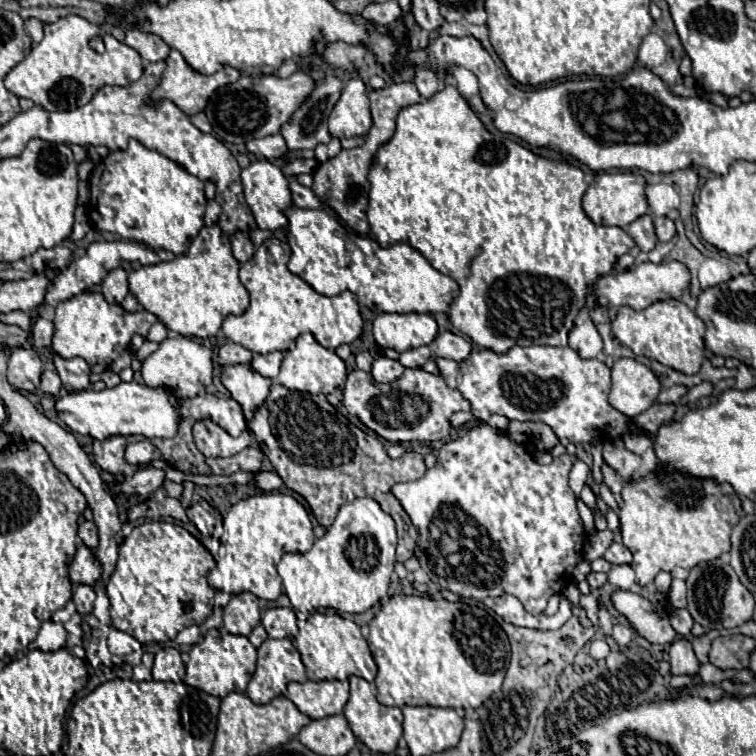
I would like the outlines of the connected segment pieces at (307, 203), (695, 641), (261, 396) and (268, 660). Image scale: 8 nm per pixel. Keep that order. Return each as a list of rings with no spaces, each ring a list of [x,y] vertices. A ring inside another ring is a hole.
[[[290,177],[290,191],[292,191],[292,201],[298,207],[304,207],[304,209],[322,209],[324,207],[324,201],[320,201],[320,197],[312,189],[300,185],[296,181],[296,177]]]
[[[712,629],[712,631],[708,631],[708,633],[702,635],[702,637],[692,637],[692,645],[694,645],[696,657],[698,657],[700,663],[706,663],[708,651],[710,651],[710,643],[712,643],[712,639],[718,637],[718,635],[724,635],[724,633],[718,631],[718,629]]]
[[[232,365],[230,369],[222,369],[222,383],[242,405],[244,413],[252,415],[268,397],[272,379],[262,377],[250,365]]]
[[[266,639],[258,647],[258,667],[248,683],[246,695],[262,705],[286,693],[290,681],[304,683],[306,671],[300,653],[290,639]]]

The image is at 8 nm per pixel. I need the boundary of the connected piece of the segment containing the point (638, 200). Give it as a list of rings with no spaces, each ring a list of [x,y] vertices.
[[[616,171],[616,173],[598,173],[594,181],[590,183],[588,191],[582,197],[582,207],[586,215],[596,223],[596,225],[616,225],[616,227],[626,227],[634,219],[642,217],[648,213],[648,201],[644,195],[646,181],[640,173],[632,171]]]

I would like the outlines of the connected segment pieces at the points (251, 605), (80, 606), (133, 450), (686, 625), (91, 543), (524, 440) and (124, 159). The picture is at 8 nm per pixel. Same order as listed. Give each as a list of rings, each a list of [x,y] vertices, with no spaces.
[[[236,593],[224,607],[224,627],[234,635],[250,635],[260,623],[258,597],[254,593]]]
[[[84,583],[74,585],[72,601],[76,603],[78,613],[90,613],[94,607],[94,599],[96,599],[96,593],[94,593],[92,585],[84,585]]]
[[[140,441],[140,443],[130,443],[126,447],[126,461],[136,465],[136,463],[148,463],[148,461],[154,461],[154,459],[160,459],[160,451],[148,441]]]
[[[672,609],[672,611],[670,611],[670,623],[672,623],[674,631],[676,631],[678,635],[682,635],[682,637],[688,637],[688,635],[690,635],[690,629],[692,629],[692,625],[694,625],[688,609]]]
[[[84,521],[78,527],[78,537],[82,539],[84,545],[88,545],[90,549],[96,549],[98,547],[98,531],[96,531],[94,521]]]
[[[510,421],[506,435],[530,453],[550,451],[560,443],[556,433],[540,421]]]
[[[136,139],[126,151],[110,153],[90,177],[90,219],[102,233],[116,233],[124,239],[146,243],[152,249],[166,249],[182,255],[188,241],[204,225],[206,197],[204,183],[186,173],[168,157],[146,149]]]

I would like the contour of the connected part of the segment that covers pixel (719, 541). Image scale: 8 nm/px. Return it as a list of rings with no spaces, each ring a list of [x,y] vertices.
[[[654,469],[654,471],[650,471],[646,477],[640,477],[640,479],[630,479],[624,487],[622,487],[622,507],[620,507],[620,513],[618,513],[618,517],[620,517],[620,535],[622,535],[622,543],[630,549],[630,553],[634,555],[634,559],[632,559],[632,569],[636,571],[636,583],[638,585],[648,585],[650,581],[654,581],[654,577],[660,573],[660,571],[672,571],[674,567],[684,567],[684,569],[692,569],[698,561],[712,561],[714,557],[720,557],[722,553],[726,553],[726,551],[730,551],[730,533],[732,533],[732,527],[738,523],[738,519],[740,519],[740,515],[742,515],[742,507],[740,507],[740,499],[738,499],[738,495],[736,495],[736,491],[732,489],[732,485],[730,483],[718,483],[718,481],[714,481],[714,479],[702,479],[702,477],[694,477],[694,475],[690,475],[690,473],[686,473],[686,471],[668,471],[668,469],[664,469],[664,471],[658,471],[658,469]]]

